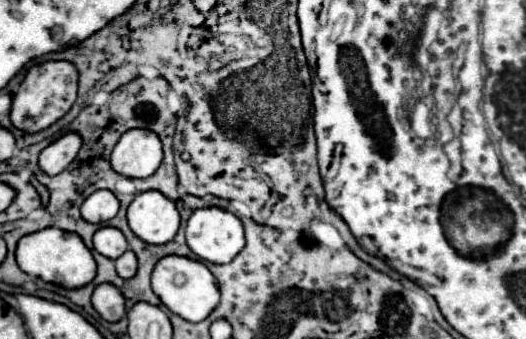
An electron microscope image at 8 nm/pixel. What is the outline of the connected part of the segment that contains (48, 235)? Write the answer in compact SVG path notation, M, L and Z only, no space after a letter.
M44 228L22 236L16 248L16 262L26 274L66 288L80 288L88 284L96 274L96 262L90 250L84 246L82 238L74 232L64 232L60 228Z

